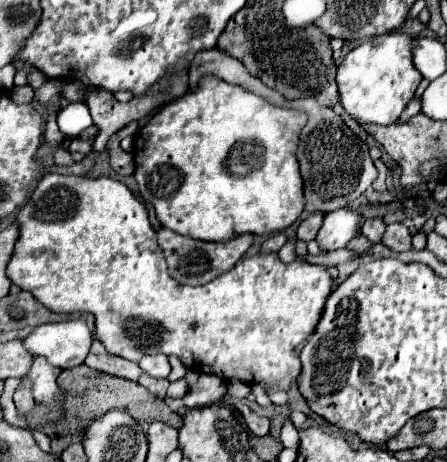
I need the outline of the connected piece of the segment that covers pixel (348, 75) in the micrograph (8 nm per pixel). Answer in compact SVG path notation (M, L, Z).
M401 32L375 36L373 42L357 46L343 58L335 79L343 108L359 124L395 122L401 116L407 100L415 96L415 90L421 82L421 74L411 60L411 38Z

